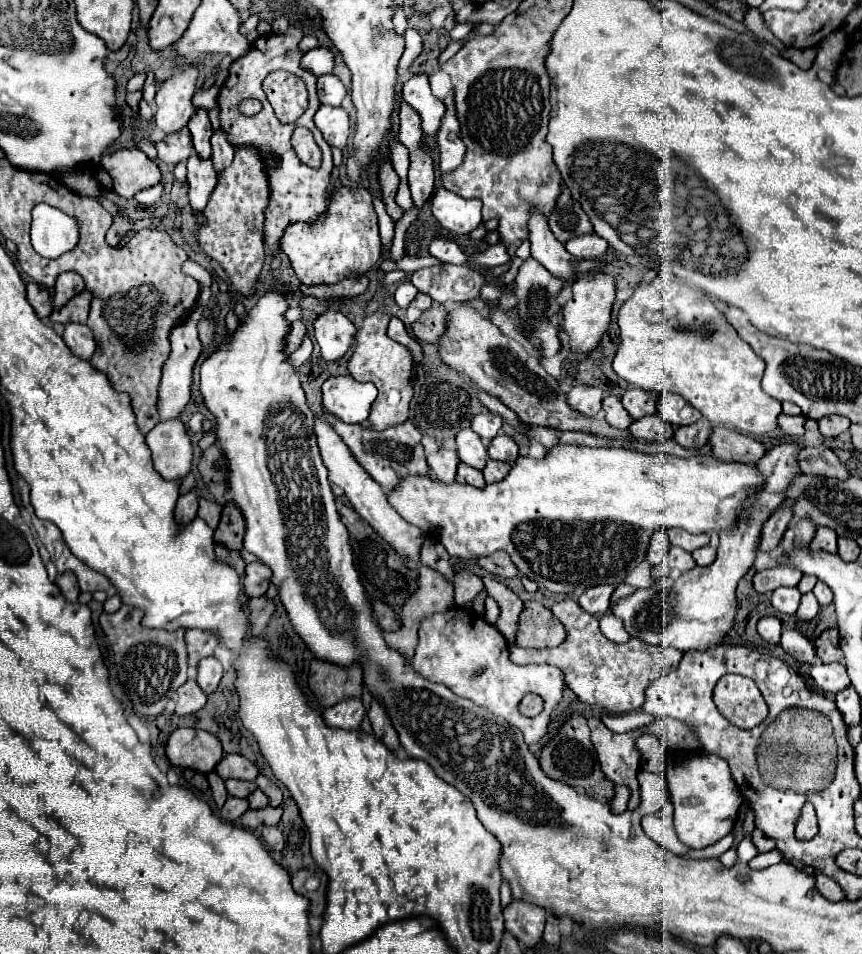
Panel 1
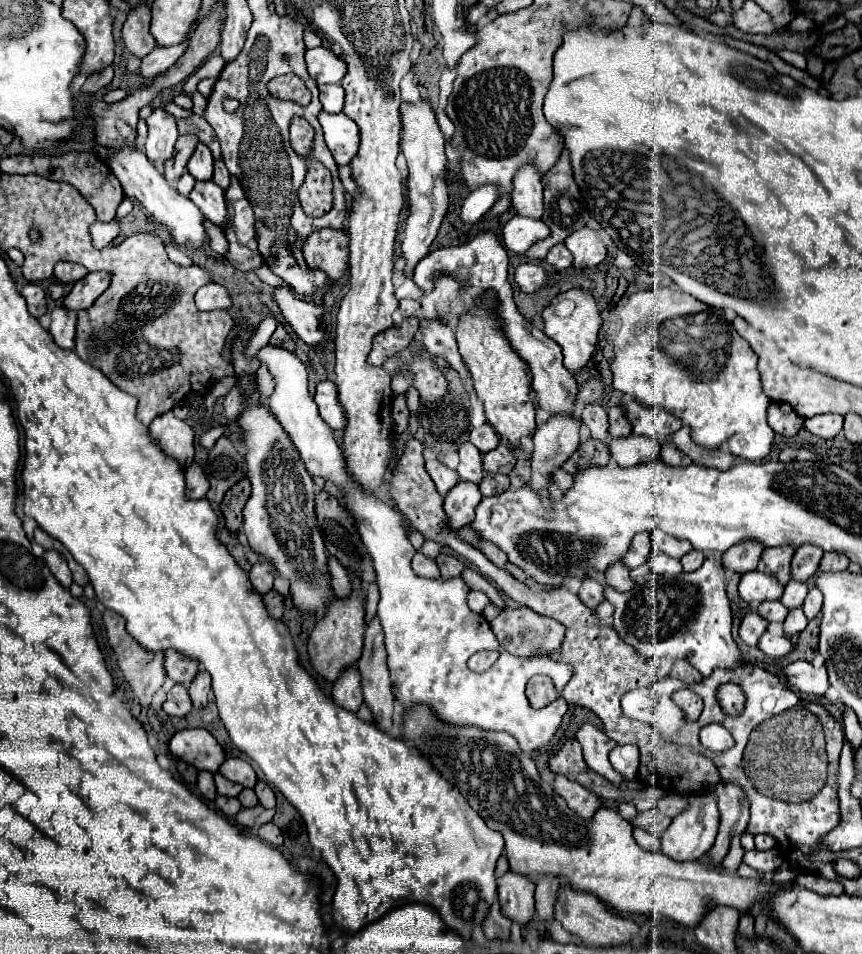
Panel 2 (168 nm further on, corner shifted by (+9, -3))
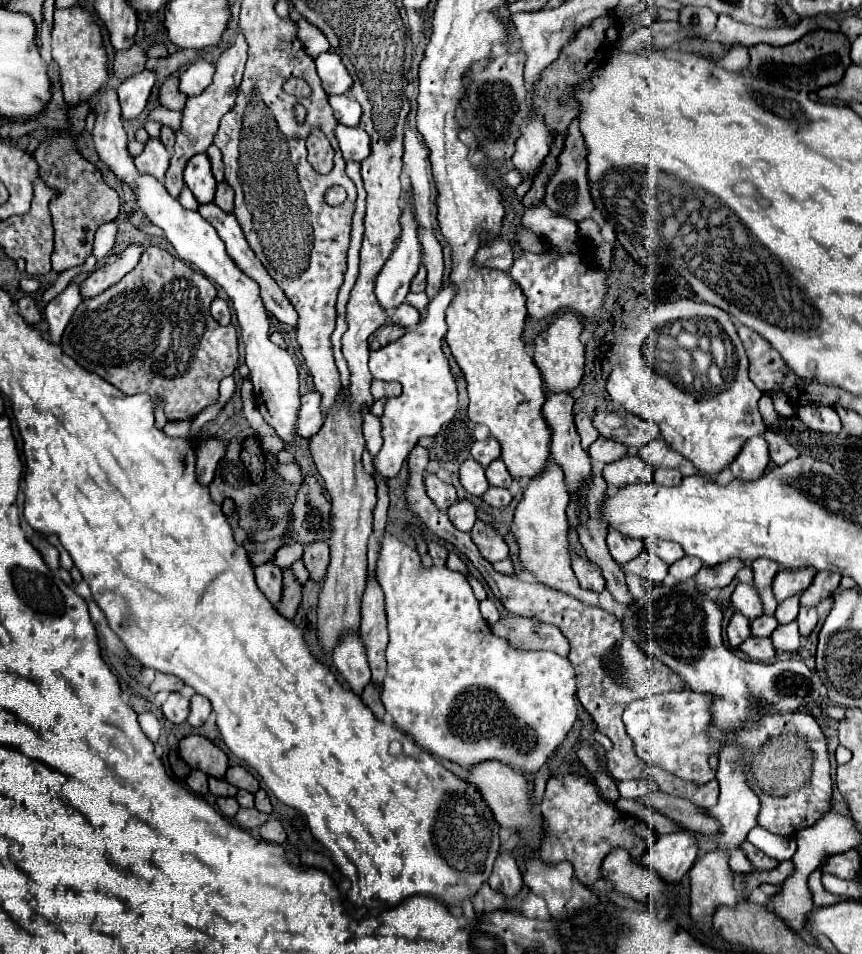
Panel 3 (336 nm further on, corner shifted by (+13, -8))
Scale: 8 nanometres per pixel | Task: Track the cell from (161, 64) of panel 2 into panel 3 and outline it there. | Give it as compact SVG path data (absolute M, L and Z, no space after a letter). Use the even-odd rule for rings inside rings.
M144 70L138 76L132 76L118 86L122 120L132 120L146 108L146 100L150 96L150 90L152 90L154 82L156 82L154 72Z

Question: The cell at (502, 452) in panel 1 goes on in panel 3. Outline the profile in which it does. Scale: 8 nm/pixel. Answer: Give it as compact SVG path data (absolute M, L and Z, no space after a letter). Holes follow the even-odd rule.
M494 460L494 462L486 468L486 478L488 478L490 486L510 488L510 484L512 484L512 476L508 476L508 470L506 470L506 466L504 466L502 460Z

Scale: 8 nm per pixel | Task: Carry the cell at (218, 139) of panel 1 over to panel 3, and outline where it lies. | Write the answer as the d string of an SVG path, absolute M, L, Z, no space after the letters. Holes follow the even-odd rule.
M226 182L218 184L214 204L216 204L218 208L222 208L224 212L232 212L232 210L234 210L234 192L232 192L232 188L230 188Z

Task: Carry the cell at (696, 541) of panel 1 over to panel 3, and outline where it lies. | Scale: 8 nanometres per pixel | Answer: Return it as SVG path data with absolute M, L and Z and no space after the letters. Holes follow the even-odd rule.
M648 538L644 548L656 556L660 556L666 564L674 564L676 560L680 560L684 556L684 550L680 548L680 544L676 542L668 542L668 540L660 540L660 538Z

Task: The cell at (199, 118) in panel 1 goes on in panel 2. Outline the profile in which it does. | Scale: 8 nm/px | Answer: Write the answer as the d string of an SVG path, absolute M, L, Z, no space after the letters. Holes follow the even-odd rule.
M198 143L196 151L192 153L192 159L188 161L188 171L196 181L208 181L212 179L212 165L214 165L214 157L210 149L204 143Z

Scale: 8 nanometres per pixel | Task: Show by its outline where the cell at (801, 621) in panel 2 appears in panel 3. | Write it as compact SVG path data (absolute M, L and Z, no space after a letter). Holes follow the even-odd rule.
M790 622L784 626L778 626L770 636L776 652L796 652L800 646L800 632L798 624Z

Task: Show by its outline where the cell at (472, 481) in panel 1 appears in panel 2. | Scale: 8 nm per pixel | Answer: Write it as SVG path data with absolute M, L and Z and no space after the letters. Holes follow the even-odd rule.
M458 481L452 491L444 497L444 513L446 513L446 527L450 531L458 531L460 527L468 525L474 519L474 507L480 503L482 495L478 485L468 481Z

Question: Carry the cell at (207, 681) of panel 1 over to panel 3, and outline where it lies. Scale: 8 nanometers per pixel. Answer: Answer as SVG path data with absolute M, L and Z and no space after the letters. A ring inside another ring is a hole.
M194 694L190 700L190 716L188 716L190 726L202 726L206 722L206 718L210 716L210 712L212 712L210 702L204 696Z

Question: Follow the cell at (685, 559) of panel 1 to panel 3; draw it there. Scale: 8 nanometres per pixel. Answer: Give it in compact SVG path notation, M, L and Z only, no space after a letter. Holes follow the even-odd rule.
M640 552L634 560L624 564L622 568L624 572L636 574L654 584L660 584L668 572L668 564L664 564L664 560L660 560L656 554L648 554L648 552Z

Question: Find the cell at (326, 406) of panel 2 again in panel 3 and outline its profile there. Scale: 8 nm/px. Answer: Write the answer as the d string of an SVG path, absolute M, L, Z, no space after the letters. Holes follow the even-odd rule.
M308 392L300 398L300 412L296 420L296 434L300 438L310 438L320 430L324 422L324 416L320 412L320 398L322 396L318 392Z

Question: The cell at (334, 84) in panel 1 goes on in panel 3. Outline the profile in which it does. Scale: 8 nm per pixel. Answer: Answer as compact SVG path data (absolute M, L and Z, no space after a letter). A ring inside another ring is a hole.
M348 94L330 96L330 106L334 108L334 116L336 116L336 120L340 124L344 124L344 126L358 126L360 116L362 116L362 108L352 96L348 96Z

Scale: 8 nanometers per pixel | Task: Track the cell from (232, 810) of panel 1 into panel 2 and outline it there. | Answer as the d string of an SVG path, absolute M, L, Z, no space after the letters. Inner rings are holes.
M216 797L216 807L218 807L226 817L234 817L234 815L242 809L240 801L234 799L234 797Z

